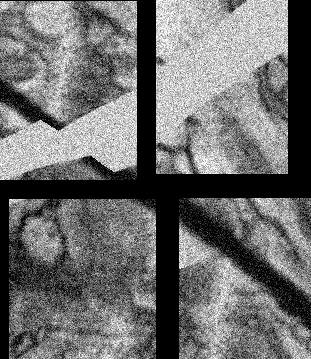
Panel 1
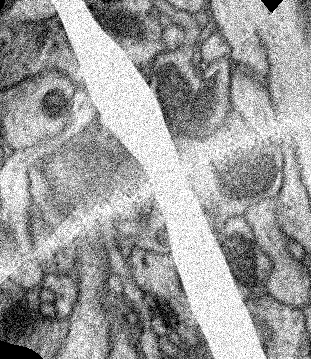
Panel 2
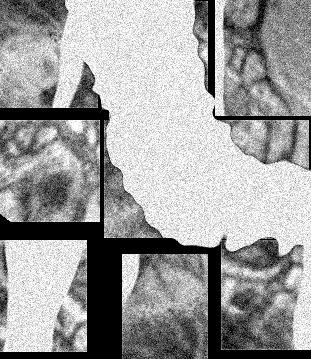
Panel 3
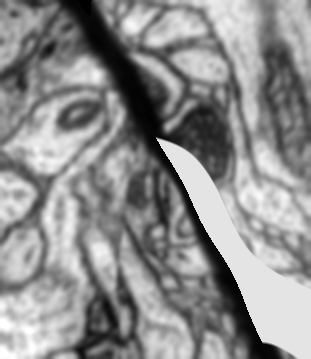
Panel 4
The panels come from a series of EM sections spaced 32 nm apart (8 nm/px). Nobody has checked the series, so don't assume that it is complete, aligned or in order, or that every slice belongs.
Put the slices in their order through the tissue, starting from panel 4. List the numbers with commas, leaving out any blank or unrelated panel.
4, 2, 1, 3

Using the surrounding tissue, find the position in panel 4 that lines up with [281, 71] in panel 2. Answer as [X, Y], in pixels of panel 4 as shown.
[227, 24]

